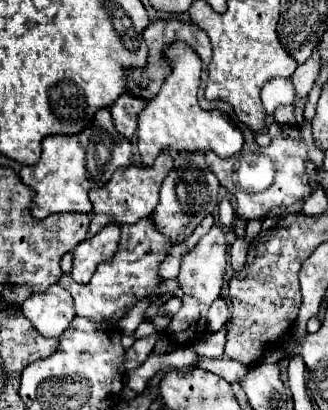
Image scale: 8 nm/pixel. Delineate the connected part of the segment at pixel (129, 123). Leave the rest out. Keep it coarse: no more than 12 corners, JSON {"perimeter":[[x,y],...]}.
{"perimeter":[[122,94],[112,106],[120,134],[132,140],[144,100]]}

